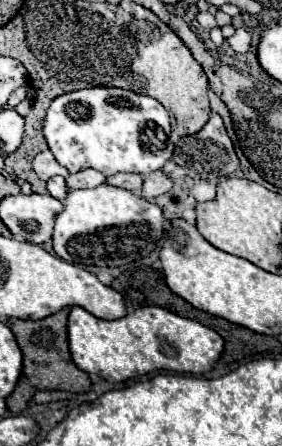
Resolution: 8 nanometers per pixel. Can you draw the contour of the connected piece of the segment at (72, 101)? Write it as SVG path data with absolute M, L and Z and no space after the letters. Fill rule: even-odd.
M88 87L56 97L46 111L44 137L56 161L70 173L96 169L104 177L116 173L148 175L162 169L174 153L170 117L162 103L116 87Z

